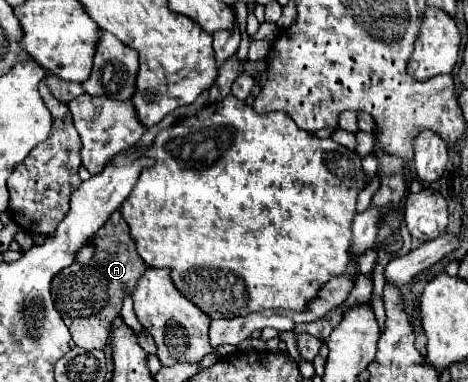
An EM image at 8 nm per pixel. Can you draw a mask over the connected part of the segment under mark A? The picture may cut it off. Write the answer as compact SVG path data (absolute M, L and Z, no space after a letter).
M120 211L108 219L106 227L98 231L94 241L94 255L88 263L74 263L60 271L52 281L52 299L72 333L72 341L86 351L104 349L108 345L110 327L112 321L120 317L124 297L134 293L138 279L146 271L146 265L136 253L128 225L124 223Z

